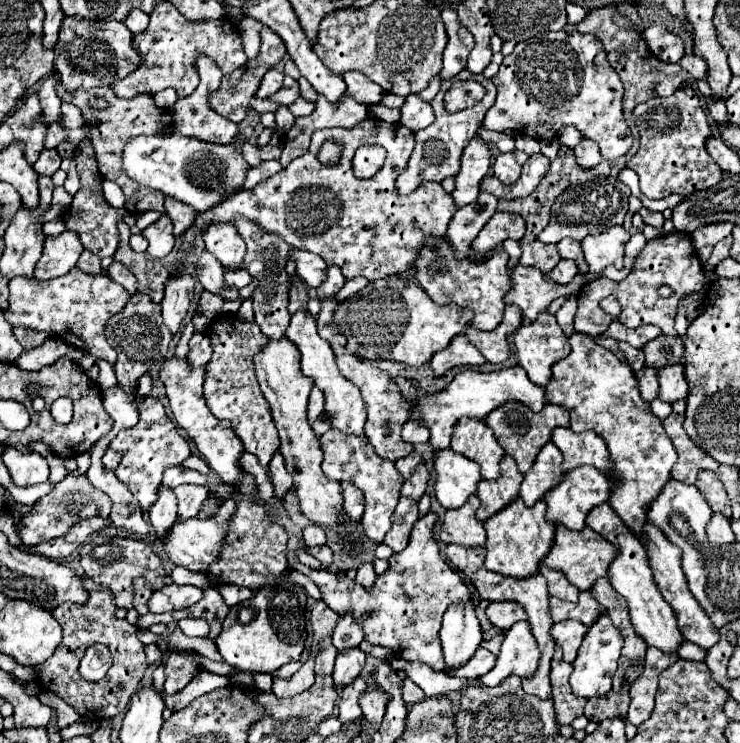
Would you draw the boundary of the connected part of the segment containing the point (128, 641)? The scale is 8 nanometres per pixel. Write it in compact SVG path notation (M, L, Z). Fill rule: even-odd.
M81 577L81 583L85 583L85 589L89 589L89 603L85 603L85 607L77 603L63 603L53 609L53 617L63 627L63 641L45 663L35 667L35 675L45 691L61 697L81 715L81 719L99 721L105 717L115 717L127 709L131 695L135 695L139 689L141 677L147 669L147 659L143 653L143 643L137 639L139 627L129 625L127 619L115 619L113 593L85 577ZM93 643L105 643L113 651L113 669L109 669L101 681L89 683L77 673L77 667L85 649Z

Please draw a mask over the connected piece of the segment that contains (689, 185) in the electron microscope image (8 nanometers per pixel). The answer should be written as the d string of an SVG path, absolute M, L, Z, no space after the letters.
M681 85L665 99L651 99L637 105L633 119L641 135L641 145L627 167L639 175L641 193L645 197L663 199L671 193L689 195L721 181L721 167L717 167L705 149L705 139L711 135L711 129L699 105L699 97L689 85Z

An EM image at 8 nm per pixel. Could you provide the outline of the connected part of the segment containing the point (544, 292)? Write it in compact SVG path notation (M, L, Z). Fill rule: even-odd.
M517 265L511 271L511 289L505 295L505 303L519 305L523 317L535 321L537 315L545 311L553 299L577 293L581 289L581 279L583 275L577 273L569 285L557 285L535 267Z

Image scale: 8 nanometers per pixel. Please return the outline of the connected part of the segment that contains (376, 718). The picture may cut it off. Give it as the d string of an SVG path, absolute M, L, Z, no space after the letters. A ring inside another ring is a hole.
M369 689L369 691L361 697L361 701L359 701L359 705L361 705L361 709L363 709L365 721L371 723L371 725L375 725L375 727L381 725L381 719L383 719L387 701L389 701L389 697L385 697L383 691L379 691L379 689Z

